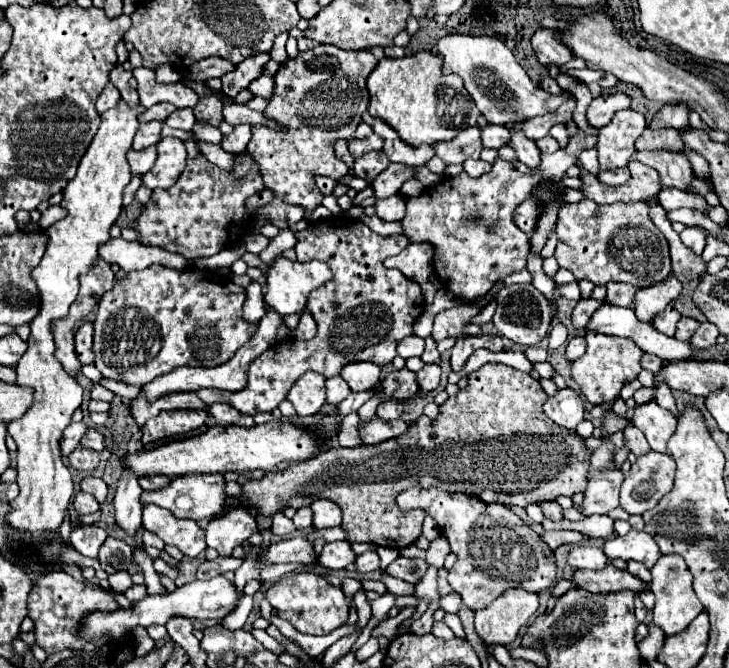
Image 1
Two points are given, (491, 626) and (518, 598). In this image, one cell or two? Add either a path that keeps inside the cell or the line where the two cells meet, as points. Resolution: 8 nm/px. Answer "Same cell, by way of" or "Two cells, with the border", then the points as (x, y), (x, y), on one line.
Same cell, by way of (507, 615)

